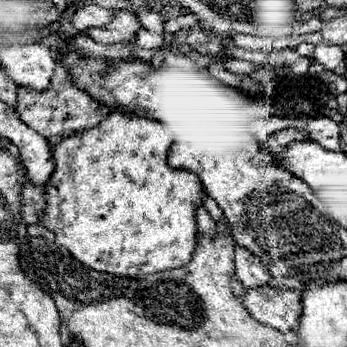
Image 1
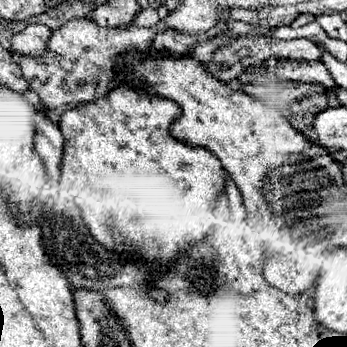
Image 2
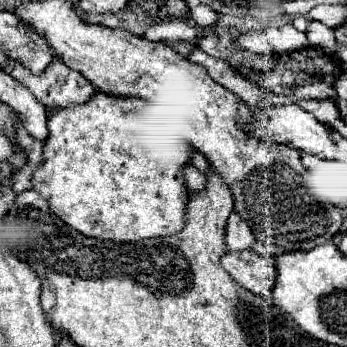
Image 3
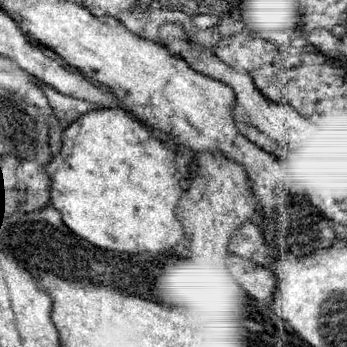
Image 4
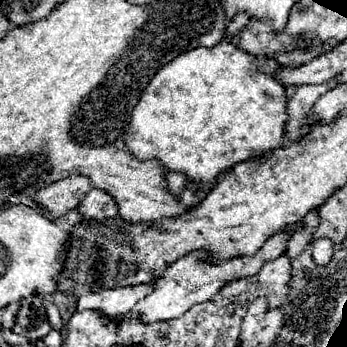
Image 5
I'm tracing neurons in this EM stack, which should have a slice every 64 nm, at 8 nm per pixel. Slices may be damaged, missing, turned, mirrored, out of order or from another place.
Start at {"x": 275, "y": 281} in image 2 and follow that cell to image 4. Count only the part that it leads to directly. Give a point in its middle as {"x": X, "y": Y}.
{"x": 259, "y": 281}

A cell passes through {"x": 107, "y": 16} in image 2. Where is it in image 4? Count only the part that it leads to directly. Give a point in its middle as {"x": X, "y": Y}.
{"x": 101, "y": 0}

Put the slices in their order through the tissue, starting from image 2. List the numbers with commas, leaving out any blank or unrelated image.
2, 1, 3, 5, 4

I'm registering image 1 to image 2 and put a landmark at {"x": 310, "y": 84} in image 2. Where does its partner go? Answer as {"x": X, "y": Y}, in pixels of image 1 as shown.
{"x": 304, "y": 121}

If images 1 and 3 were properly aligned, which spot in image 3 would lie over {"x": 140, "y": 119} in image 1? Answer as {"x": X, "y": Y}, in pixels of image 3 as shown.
{"x": 132, "y": 101}

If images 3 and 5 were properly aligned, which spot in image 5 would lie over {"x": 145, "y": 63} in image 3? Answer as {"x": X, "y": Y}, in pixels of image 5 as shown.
{"x": 285, "y": 197}

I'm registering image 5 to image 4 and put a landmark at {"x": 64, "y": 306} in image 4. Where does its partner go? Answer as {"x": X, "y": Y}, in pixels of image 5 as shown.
{"x": 123, "y": 11}

